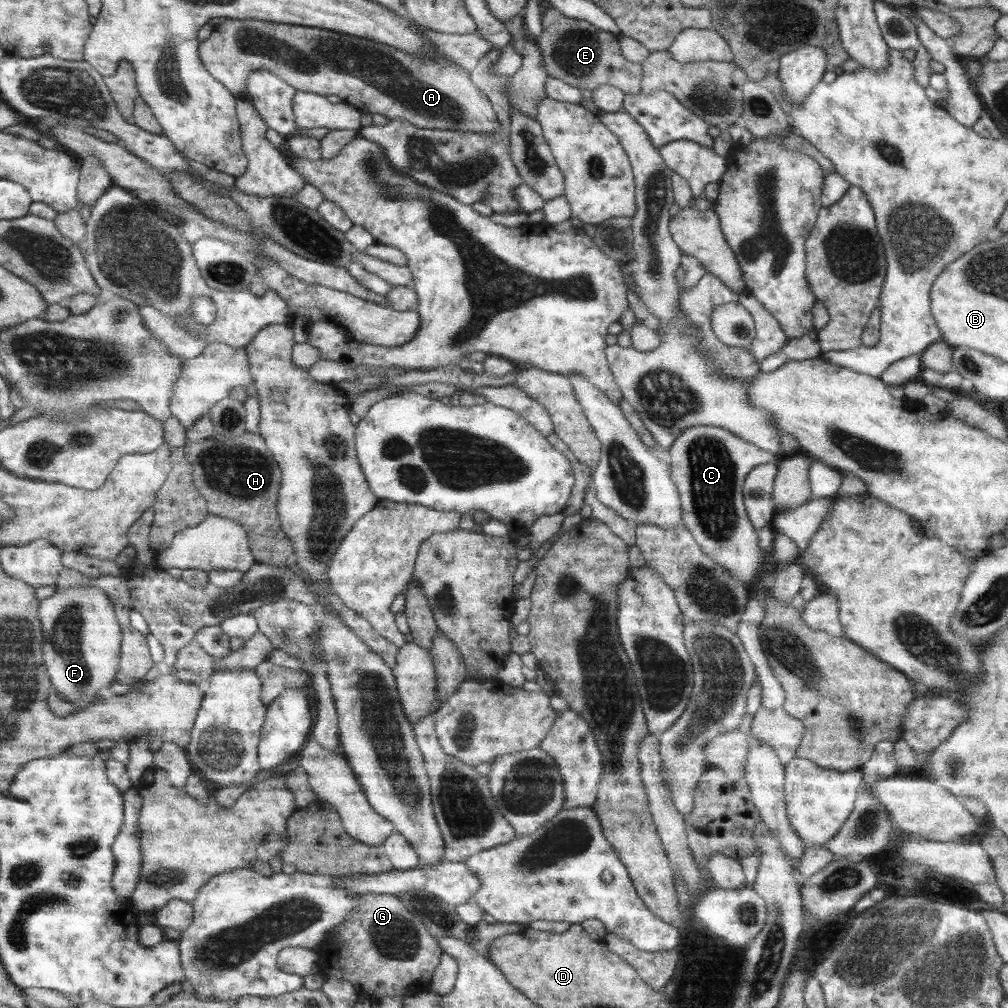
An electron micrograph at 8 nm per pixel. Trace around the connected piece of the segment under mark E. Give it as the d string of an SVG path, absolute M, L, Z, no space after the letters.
M555 8L548 9L541 21L542 34L537 48L544 61L547 76L559 78L580 90L592 91L610 84L623 90L625 94L641 92L641 63L630 62L622 57L617 35L596 28L585 20L564 16Z

